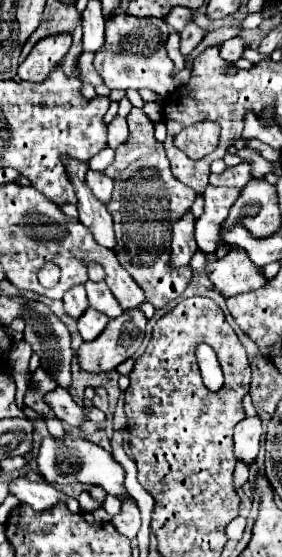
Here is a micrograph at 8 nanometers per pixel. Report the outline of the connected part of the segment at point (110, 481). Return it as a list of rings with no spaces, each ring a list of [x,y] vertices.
[[[64,434],[60,438],[44,438],[40,452],[38,452],[38,468],[40,474],[44,476],[46,482],[56,482],[62,484],[64,482],[64,474],[74,474],[74,478],[82,484],[96,484],[102,486],[108,494],[118,496],[120,500],[126,496],[126,488],[124,488],[124,470],[122,466],[112,458],[112,454],[108,454],[106,450],[102,450],[100,446],[84,440],[84,438],[76,438],[70,434]]]

